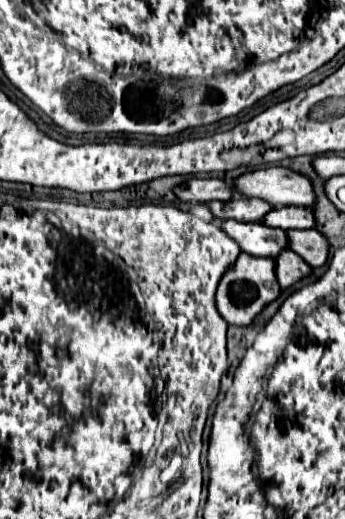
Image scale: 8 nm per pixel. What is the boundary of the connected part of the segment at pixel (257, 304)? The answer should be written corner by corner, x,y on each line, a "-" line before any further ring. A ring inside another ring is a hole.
241,253
237,263
233,265
233,271
227,271
219,283
217,309
227,323
249,325
255,319
255,315
259,315
263,311
263,307
267,307
279,295
281,295
281,287
275,277
275,259
253,257
253,255

